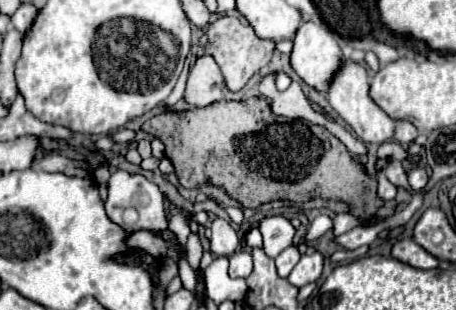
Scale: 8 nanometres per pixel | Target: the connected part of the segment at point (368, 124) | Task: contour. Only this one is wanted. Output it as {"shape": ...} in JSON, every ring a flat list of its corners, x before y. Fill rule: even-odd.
{"shape":[[345,60,327,86,327,100,363,142,381,144,393,138,393,120,369,96,369,74,363,64,355,60]]}

